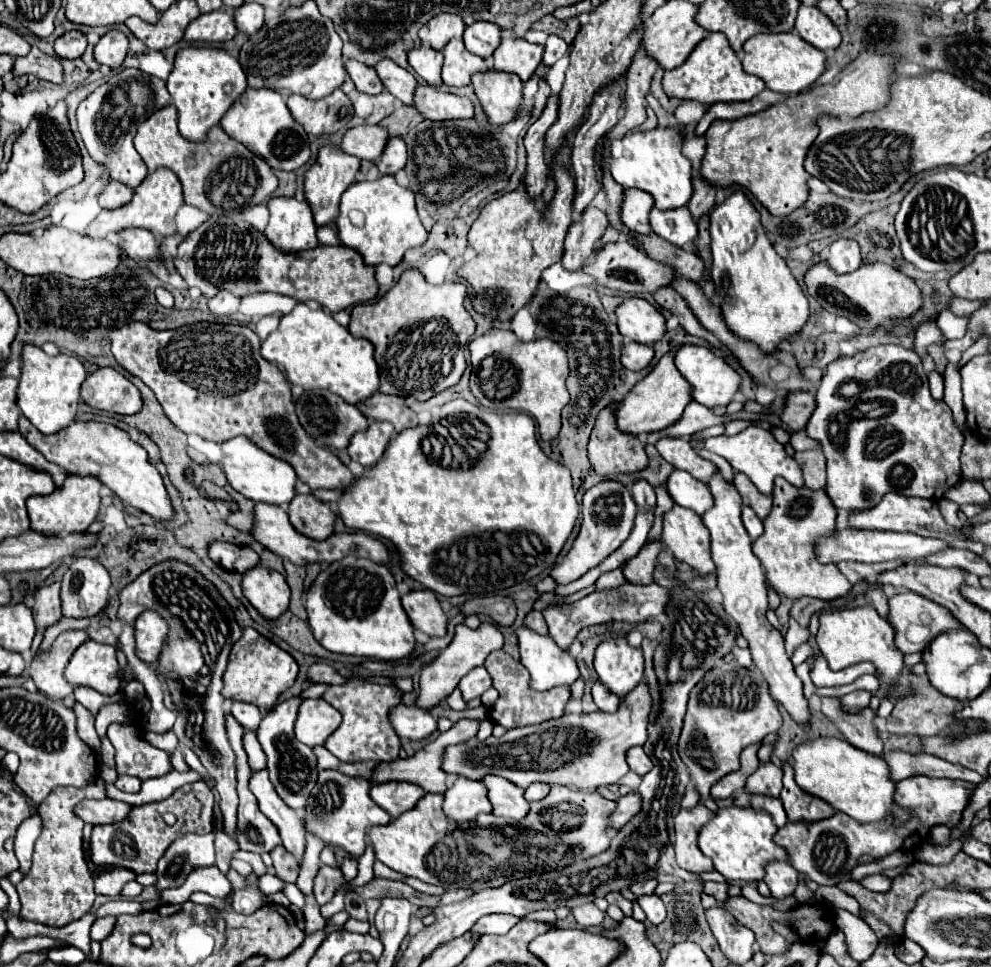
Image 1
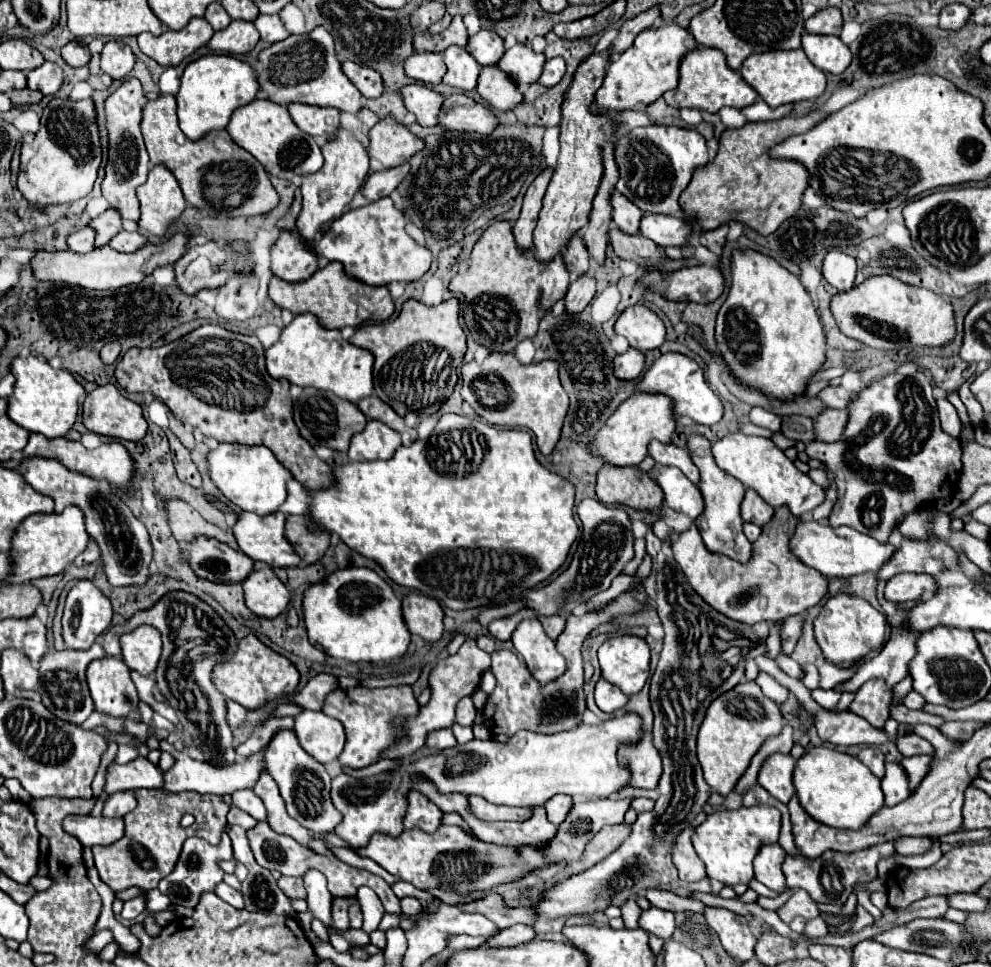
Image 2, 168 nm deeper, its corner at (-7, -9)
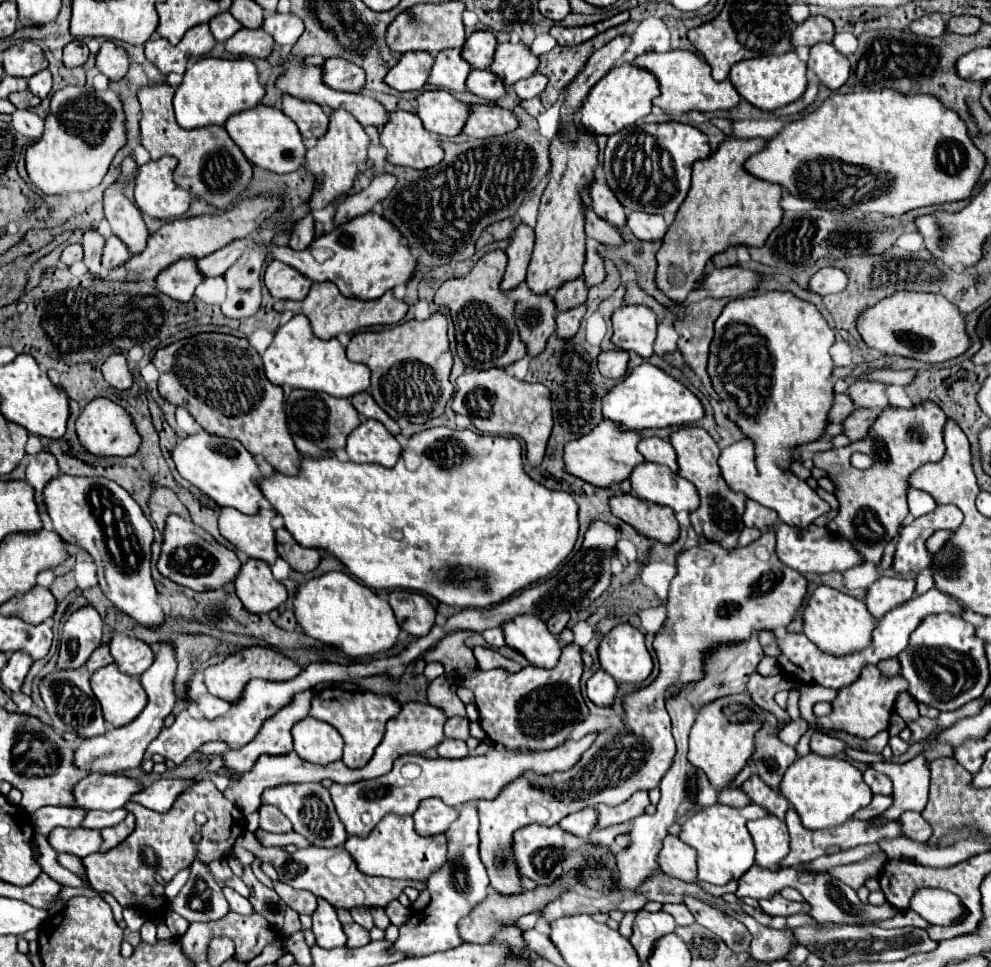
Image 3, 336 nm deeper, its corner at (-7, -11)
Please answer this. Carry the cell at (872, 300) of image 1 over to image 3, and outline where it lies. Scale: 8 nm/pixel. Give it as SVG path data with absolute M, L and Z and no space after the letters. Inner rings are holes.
M901 290L887 298L881 298L877 304L867 306L861 312L861 316L857 318L857 332L869 348L875 348L883 354L917 358L931 364L957 358L971 346L961 312L955 304L939 294Z

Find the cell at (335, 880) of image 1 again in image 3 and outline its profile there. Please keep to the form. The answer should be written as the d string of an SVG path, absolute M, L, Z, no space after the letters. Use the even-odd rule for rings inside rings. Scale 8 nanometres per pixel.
M337 910L339 922L343 924L343 930L347 934L347 948L361 948L369 944L369 932L353 922L351 914L347 910Z

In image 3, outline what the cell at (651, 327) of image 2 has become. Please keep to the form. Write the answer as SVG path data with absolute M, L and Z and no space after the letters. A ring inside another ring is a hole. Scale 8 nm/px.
M621 306L613 312L613 338L611 342L621 350L635 350L639 356L653 356L657 338L657 318L647 306Z

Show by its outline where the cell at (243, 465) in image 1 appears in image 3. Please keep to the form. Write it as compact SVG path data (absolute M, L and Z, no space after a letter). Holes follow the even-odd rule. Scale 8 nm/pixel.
M199 430L195 436L177 442L173 448L173 460L179 474L203 490L219 506L231 506L243 514L255 514L261 508L259 502L263 500L263 492L259 482L263 480L263 474L255 462L255 456L247 452L239 440L213 436L205 430Z

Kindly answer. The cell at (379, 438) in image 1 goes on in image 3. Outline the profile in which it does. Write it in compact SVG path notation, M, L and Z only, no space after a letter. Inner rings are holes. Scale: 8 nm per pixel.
M365 420L347 436L347 454L351 462L375 462L393 468L401 456L401 446L377 420Z

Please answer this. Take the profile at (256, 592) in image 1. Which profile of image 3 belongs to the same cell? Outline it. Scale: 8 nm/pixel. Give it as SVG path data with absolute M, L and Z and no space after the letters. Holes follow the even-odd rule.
M247 560L235 578L235 590L243 606L253 614L277 610L287 600L287 588L277 582L263 560Z

